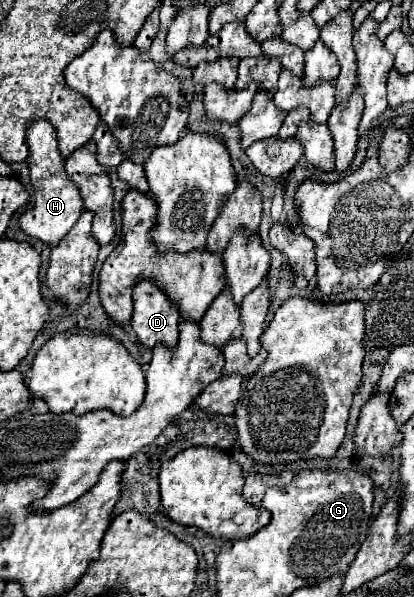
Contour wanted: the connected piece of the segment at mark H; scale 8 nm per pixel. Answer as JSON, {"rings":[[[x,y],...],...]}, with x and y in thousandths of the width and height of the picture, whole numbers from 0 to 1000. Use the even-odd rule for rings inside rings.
{"rings":[[[116,199],[82,203],[68,213],[63,229],[72,243],[68,276],[72,276],[72,303],[82,317],[82,343],[77,350],[48,360],[48,380],[63,394],[87,397],[116,410],[135,410],[188,370],[193,357],[203,353],[203,340],[198,340],[184,307],[155,286],[155,263],[140,250],[140,229],[135,229],[135,216],[126,213],[126,206]]]}

